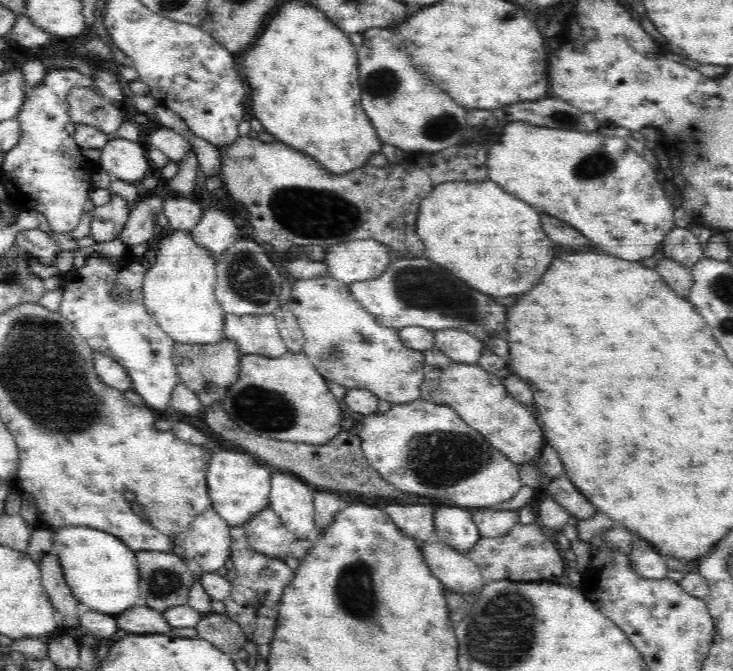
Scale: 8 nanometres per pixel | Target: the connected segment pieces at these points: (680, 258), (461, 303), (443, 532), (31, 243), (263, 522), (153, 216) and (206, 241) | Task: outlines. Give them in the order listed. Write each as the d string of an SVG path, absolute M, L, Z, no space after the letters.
M675 227L668 232L660 249L663 251L664 258L674 260L688 269L705 257L702 245L688 227Z
M422 256L395 259L381 276L352 282L349 287L354 299L386 328L400 330L417 326L432 331L459 329L485 342L486 338L504 330L506 324L506 308L498 306L486 294L472 290L466 282L458 280L442 266L424 260Z
M439 503L433 514L437 542L462 552L471 549L481 539L472 515L472 509Z
M39 229L20 232L16 236L15 245L28 251L30 256L35 256L46 266L54 266L56 254L63 251L59 249L58 242Z
M270 506L252 516L242 527L253 550L269 557L284 558L297 539Z
M158 195L140 200L128 216L128 220L118 240L128 248L133 245L149 243L154 240L157 232L157 219L163 214L164 199Z
M212 207L204 210L201 222L191 232L194 242L207 248L217 264L227 248L234 245L239 238L234 220Z

